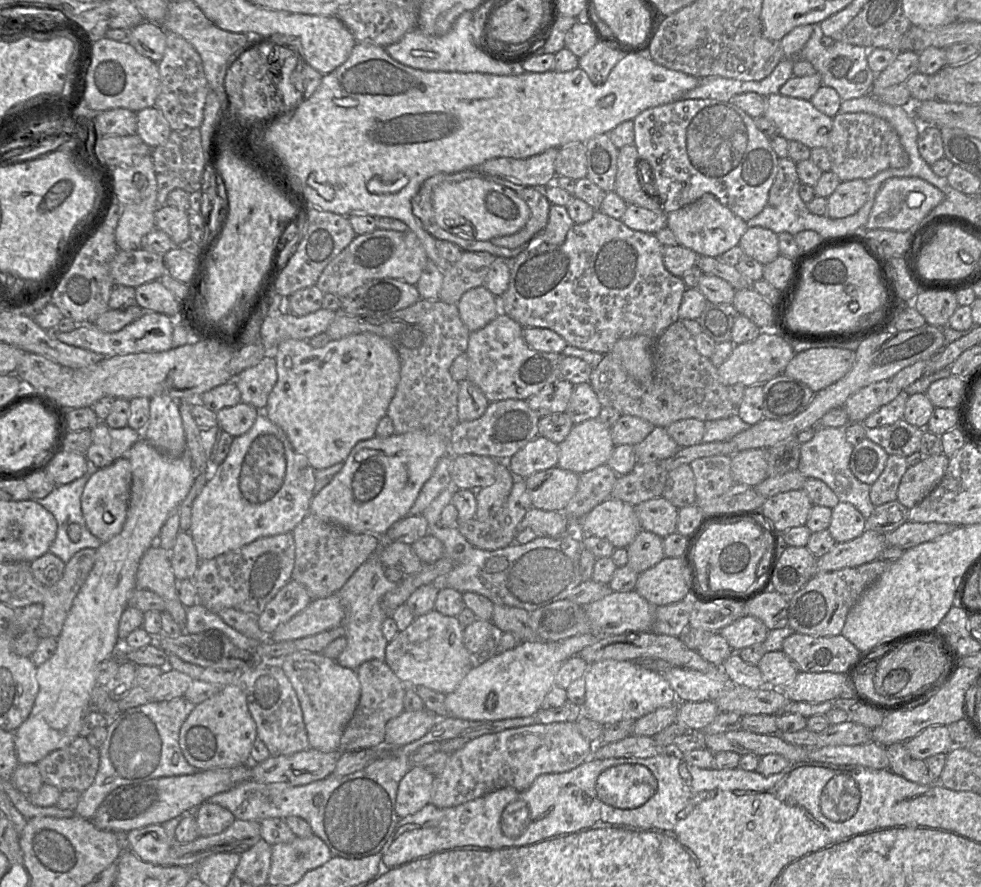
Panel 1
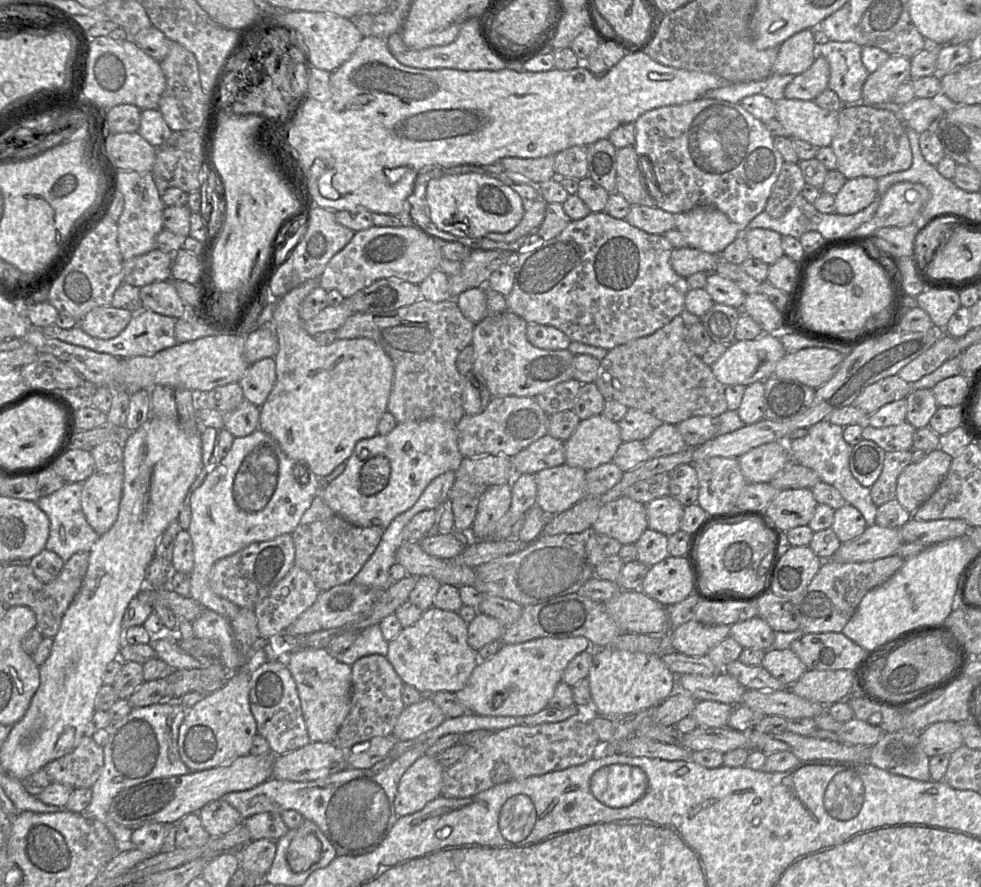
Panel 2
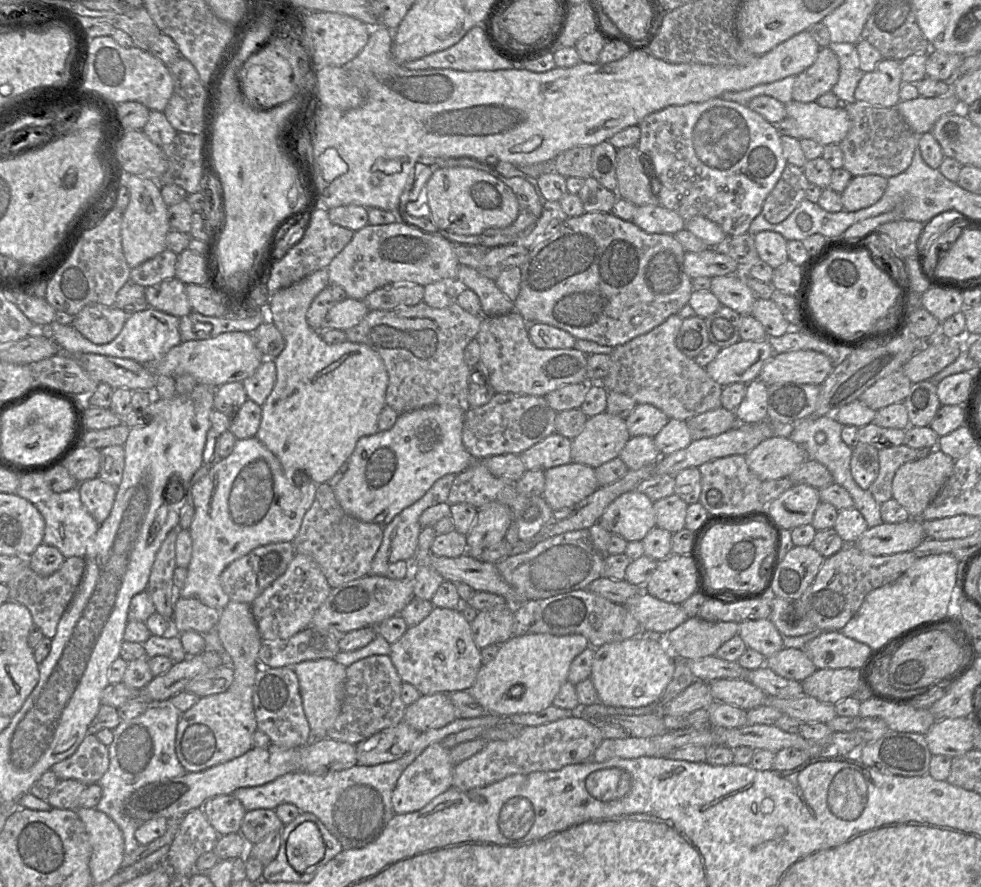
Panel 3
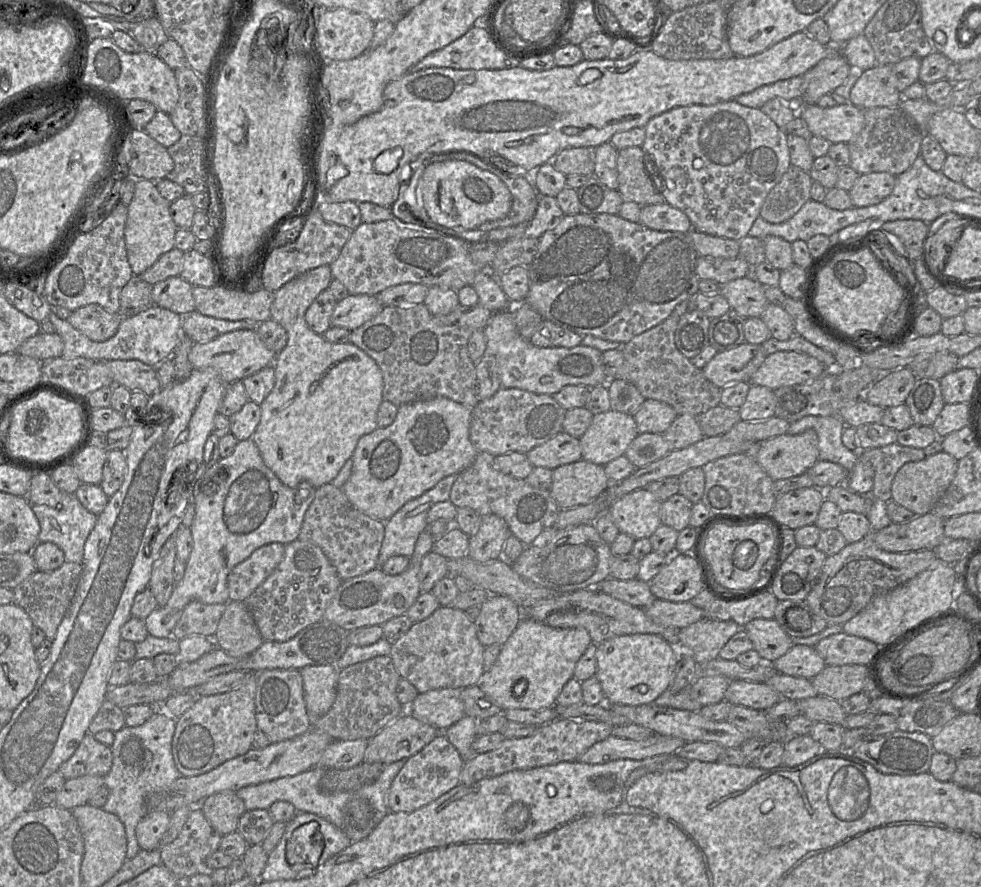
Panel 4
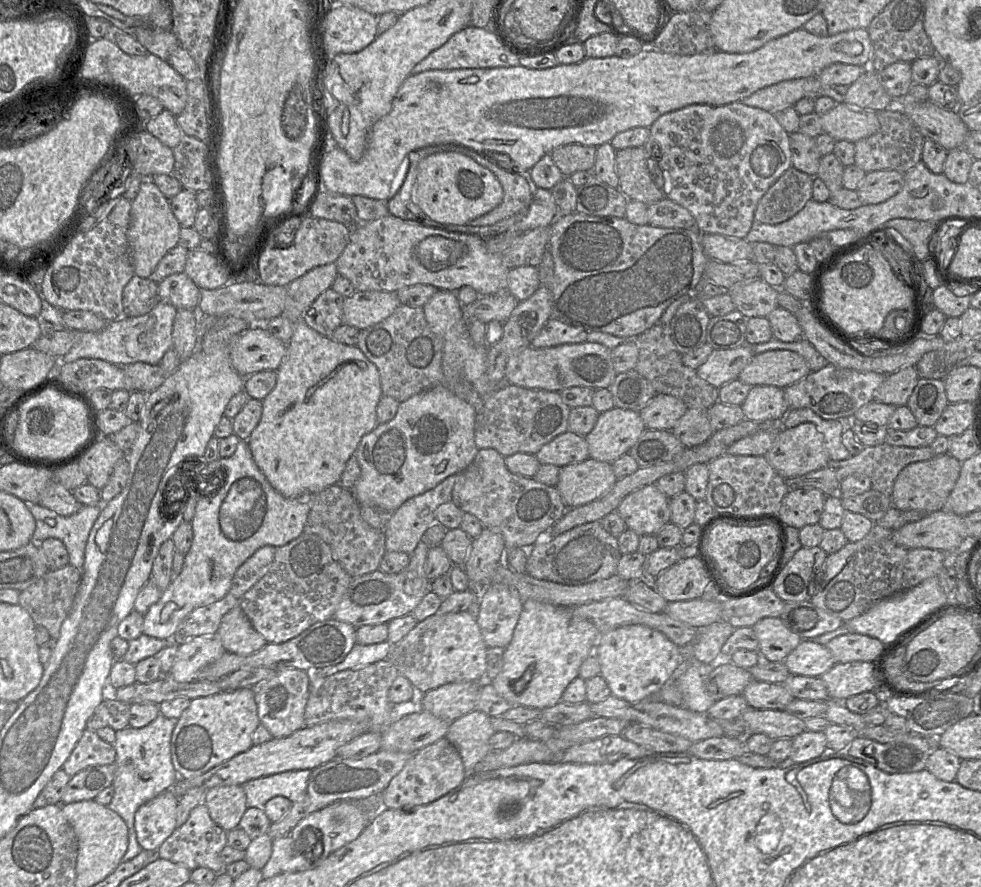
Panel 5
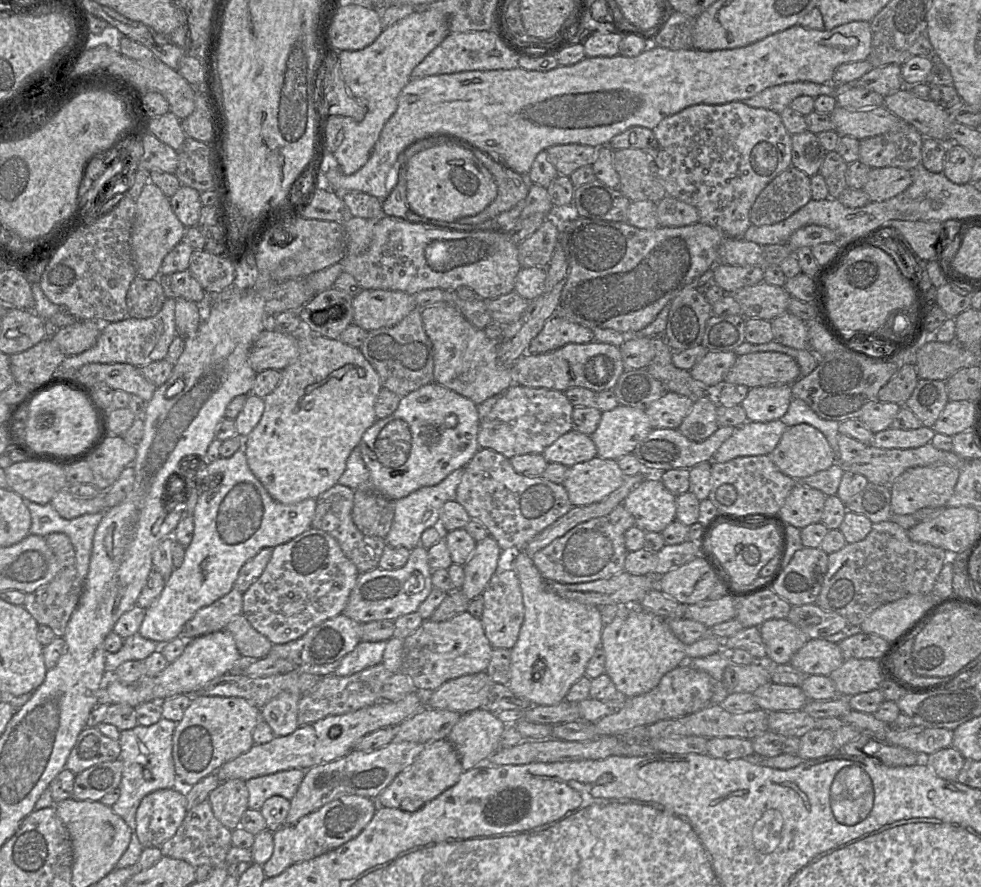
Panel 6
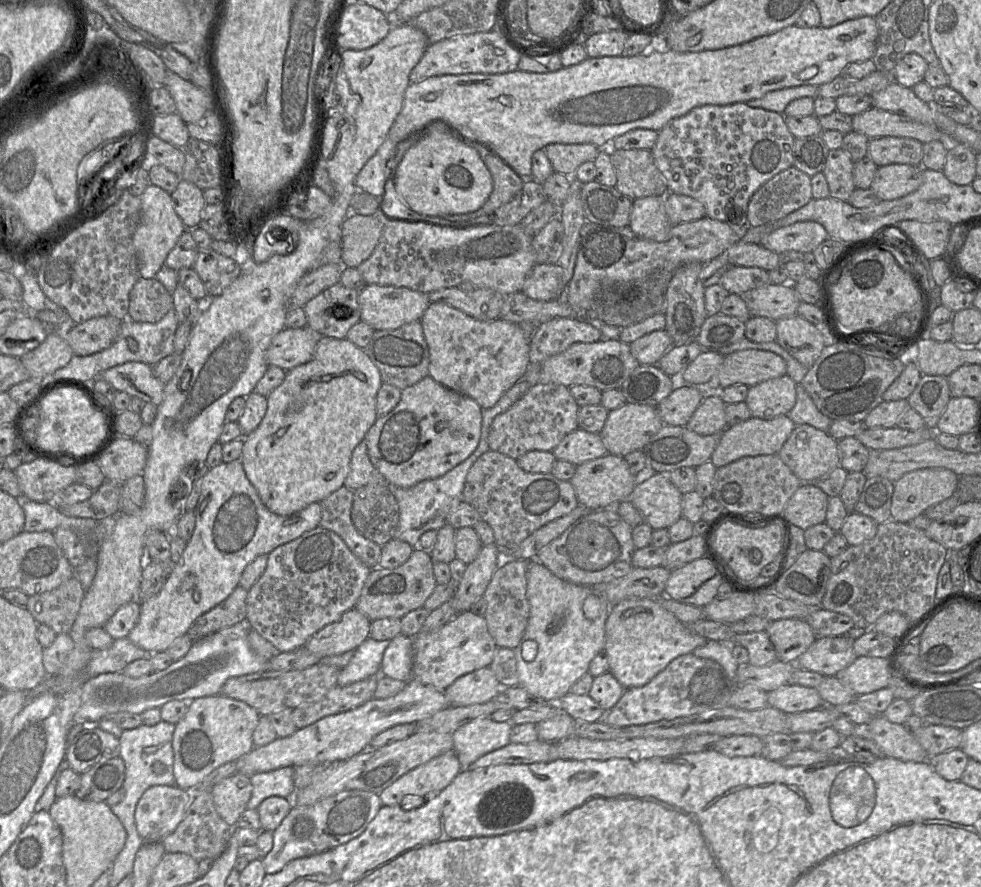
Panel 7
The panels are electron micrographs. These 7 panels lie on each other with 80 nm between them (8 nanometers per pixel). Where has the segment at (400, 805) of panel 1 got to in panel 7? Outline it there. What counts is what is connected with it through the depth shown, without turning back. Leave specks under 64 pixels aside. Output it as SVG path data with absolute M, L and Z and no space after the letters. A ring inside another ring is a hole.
M449 751L409 771L378 795L383 806L400 806L408 795L429 798L446 788L461 770L456 753Z

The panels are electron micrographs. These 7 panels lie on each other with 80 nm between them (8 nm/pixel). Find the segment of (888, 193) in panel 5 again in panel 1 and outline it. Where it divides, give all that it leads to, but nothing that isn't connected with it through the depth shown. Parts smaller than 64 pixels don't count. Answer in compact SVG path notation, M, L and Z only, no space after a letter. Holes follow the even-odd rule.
M863 179L841 181L835 191L827 197L826 215L844 218L856 213L867 201L868 187Z

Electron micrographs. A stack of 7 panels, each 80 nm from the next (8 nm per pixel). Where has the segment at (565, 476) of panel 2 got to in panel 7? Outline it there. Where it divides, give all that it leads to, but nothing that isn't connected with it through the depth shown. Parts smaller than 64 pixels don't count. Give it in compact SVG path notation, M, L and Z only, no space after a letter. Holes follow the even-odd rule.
M607 453L603 457L578 465L569 482L575 490L580 506L598 510L614 508L619 502L628 499L637 484L637 476L630 471L623 456Z

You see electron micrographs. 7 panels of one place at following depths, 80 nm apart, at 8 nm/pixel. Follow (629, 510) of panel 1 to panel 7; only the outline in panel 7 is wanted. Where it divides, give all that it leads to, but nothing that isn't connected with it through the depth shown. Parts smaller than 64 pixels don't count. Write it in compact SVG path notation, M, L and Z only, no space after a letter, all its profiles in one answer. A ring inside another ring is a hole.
M654 473L649 478L639 478L635 488L629 496L630 502L640 511L643 520L653 530L668 529L682 516L683 494L670 481L666 474Z

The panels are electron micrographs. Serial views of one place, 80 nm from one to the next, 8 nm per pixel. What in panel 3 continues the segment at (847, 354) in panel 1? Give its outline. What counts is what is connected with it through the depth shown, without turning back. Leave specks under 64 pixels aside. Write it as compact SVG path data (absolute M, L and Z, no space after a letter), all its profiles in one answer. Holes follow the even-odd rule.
M792 350L775 353L763 365L758 378L767 385L803 383L821 385L832 372L831 359L815 350Z

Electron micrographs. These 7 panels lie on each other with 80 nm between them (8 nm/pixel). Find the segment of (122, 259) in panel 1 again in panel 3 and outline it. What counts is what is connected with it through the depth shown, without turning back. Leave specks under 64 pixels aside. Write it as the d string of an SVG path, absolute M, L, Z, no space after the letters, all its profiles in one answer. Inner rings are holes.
M164 250L155 257L131 269L130 280L143 286L153 286L176 275L178 255L171 250Z

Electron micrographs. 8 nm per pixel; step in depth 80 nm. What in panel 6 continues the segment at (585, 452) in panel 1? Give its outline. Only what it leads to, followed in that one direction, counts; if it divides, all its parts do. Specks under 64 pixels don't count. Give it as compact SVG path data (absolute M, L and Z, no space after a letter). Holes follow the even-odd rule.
M618 405L602 413L596 431L590 435L598 457L618 460L630 454L653 430L645 409Z

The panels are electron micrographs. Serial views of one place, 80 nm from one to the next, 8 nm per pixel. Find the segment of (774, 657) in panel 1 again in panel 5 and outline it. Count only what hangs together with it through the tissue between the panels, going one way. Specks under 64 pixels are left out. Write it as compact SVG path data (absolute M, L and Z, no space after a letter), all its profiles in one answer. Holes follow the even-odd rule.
M802 640L783 663L792 675L820 677L830 670L836 661L825 645Z

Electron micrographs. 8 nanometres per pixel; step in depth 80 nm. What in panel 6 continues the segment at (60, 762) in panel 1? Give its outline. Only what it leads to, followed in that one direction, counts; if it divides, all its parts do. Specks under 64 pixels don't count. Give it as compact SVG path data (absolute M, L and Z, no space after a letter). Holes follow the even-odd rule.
M85 727L79 734L65 768L75 775L102 762L119 759L119 742L103 735L96 727Z

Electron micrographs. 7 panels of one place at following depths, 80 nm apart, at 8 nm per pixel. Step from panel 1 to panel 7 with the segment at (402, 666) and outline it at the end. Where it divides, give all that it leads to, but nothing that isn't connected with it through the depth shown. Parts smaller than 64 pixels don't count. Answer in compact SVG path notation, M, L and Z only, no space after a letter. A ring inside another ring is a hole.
M469 611L457 613L448 623L434 631L420 631L413 636L412 679L439 691L445 691L456 679L489 666L497 645L490 635L484 616Z

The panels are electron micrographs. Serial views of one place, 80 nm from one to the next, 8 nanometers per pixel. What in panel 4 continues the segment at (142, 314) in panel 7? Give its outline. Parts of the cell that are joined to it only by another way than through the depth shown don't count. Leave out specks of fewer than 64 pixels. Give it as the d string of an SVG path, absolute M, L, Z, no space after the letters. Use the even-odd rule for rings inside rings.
M133 275L120 293L119 313L123 317L131 317L152 307L152 286L139 276Z

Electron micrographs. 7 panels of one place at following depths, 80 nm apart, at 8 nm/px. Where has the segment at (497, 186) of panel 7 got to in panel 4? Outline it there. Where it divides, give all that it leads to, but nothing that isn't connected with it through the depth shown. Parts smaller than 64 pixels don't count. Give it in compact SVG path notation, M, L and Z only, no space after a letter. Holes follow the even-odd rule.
M481 160L476 166L495 174L506 185L512 197L511 209L505 218L485 222L477 229L488 232L496 228L517 226L532 219L537 209L539 193L523 175L507 175L493 167L487 160Z

